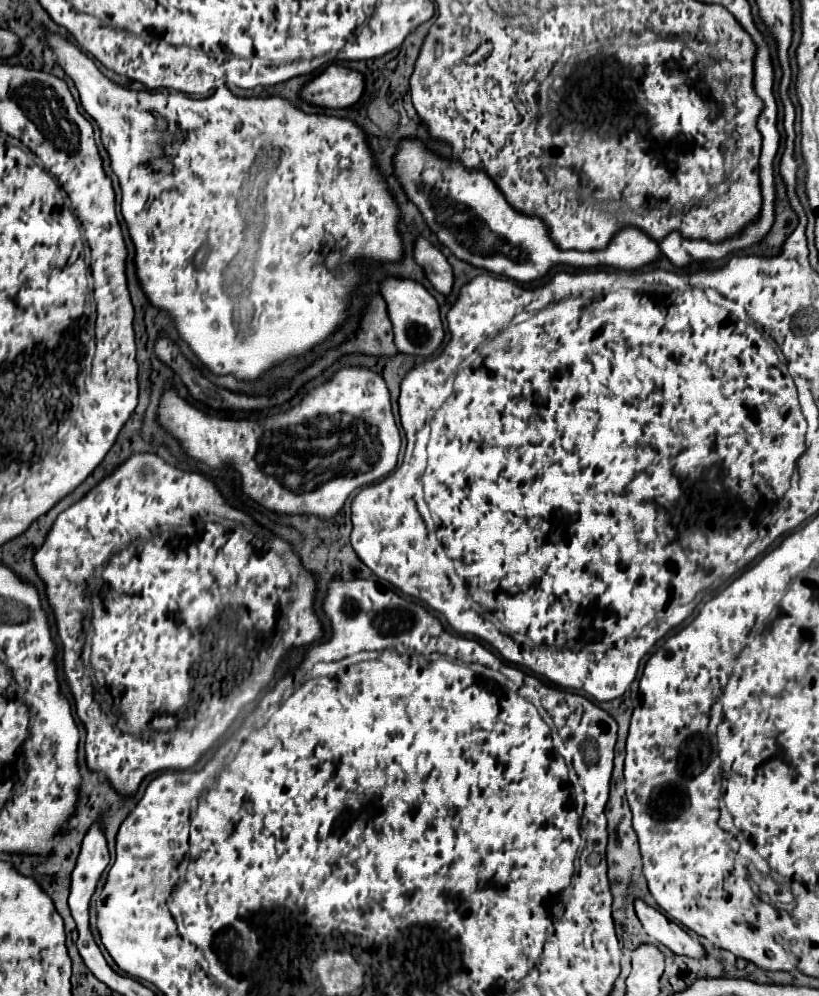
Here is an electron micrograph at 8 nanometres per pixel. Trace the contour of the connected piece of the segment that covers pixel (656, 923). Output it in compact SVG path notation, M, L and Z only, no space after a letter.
M635 901L635 911L637 911L637 917L639 917L645 933L651 939L669 947L677 955L685 955L685 957L693 957L693 959L707 957L705 947L697 939L693 939L683 927L679 927L673 919L663 915L661 911L649 907L643 901Z

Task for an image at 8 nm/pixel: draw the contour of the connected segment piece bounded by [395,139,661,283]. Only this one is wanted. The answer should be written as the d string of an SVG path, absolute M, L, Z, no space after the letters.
M403 139L399 143L399 151L395 151L395 177L405 189L405 195L421 211L427 227L457 259L521 283L541 279L555 265L609 265L613 269L633 271L655 261L661 253L657 241L637 227L623 227L605 251L563 251L555 247L549 227L539 217L515 211L483 169L467 169L457 159L443 159L419 139Z

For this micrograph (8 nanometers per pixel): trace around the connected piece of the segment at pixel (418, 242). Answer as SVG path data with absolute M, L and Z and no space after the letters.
M417 237L413 245L413 257L423 267L425 277L431 281L431 285L439 293L449 295L453 287L453 271L445 255L439 249L435 249L425 237Z

